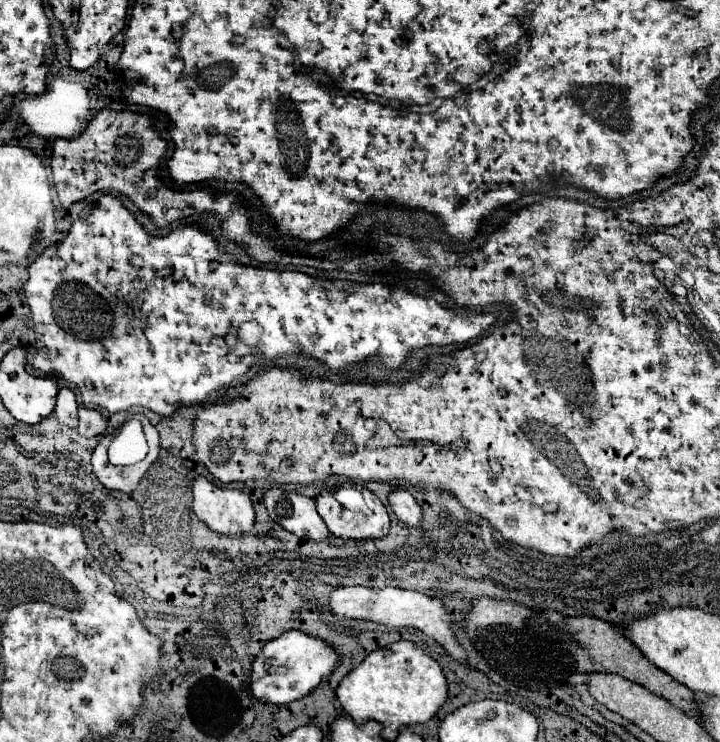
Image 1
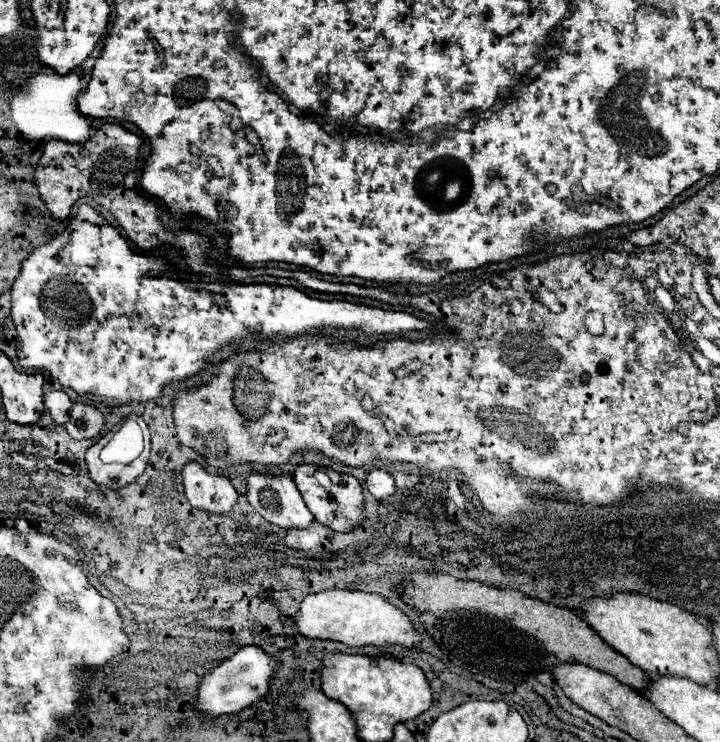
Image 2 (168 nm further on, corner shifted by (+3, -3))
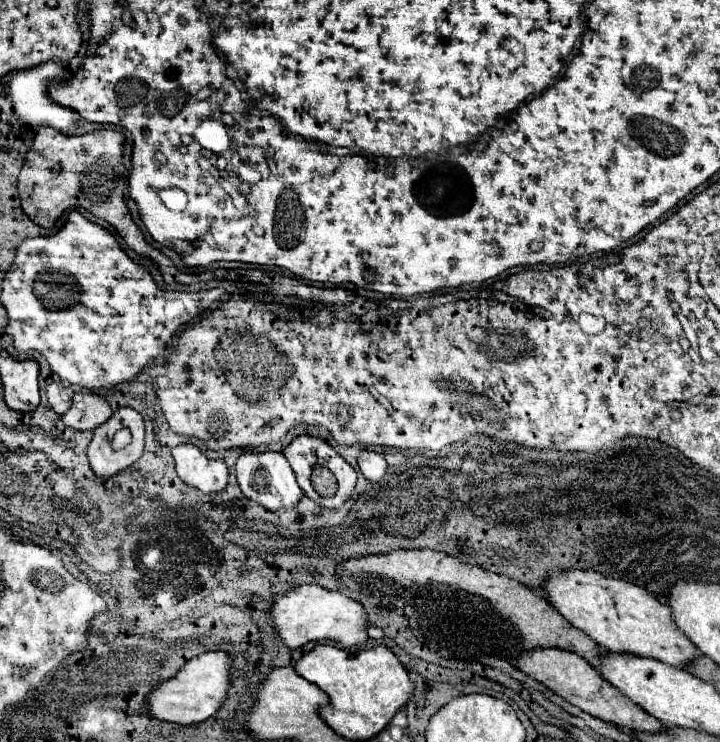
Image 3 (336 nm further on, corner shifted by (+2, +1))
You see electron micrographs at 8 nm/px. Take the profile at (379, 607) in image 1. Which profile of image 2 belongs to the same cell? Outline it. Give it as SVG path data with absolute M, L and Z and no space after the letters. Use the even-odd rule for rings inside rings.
M327 590L307 594L301 602L301 608L295 614L295 628L305 638L337 640L347 646L401 644L411 648L421 640L409 618L399 608L395 608L377 594L357 590Z

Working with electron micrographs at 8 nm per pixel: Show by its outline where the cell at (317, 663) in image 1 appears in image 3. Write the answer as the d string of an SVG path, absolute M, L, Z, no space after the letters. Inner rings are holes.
M206 652L198 658L192 658L186 662L186 666L166 684L160 684L158 690L154 690L148 696L148 712L160 720L178 722L184 726L198 724L214 716L220 706L228 698L230 690L230 678L232 678L234 658L228 652Z

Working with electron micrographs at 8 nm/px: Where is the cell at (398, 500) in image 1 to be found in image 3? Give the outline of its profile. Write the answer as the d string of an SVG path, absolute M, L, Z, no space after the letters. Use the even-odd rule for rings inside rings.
M362 452L358 456L358 466L360 466L360 472L364 474L364 478L370 480L372 484L382 480L388 470L384 456L378 452Z

